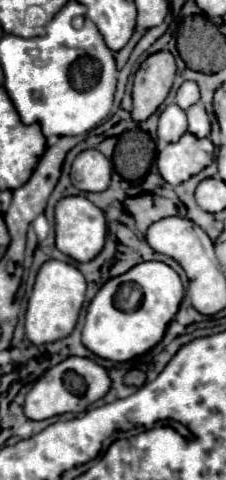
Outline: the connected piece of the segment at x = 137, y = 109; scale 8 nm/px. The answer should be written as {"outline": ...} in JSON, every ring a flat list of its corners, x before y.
{"outline":[[160,50,144,60,140,70,134,76,132,86,132,118,136,122,148,120,158,106,166,100,172,82,176,76,174,56,166,50]]}

